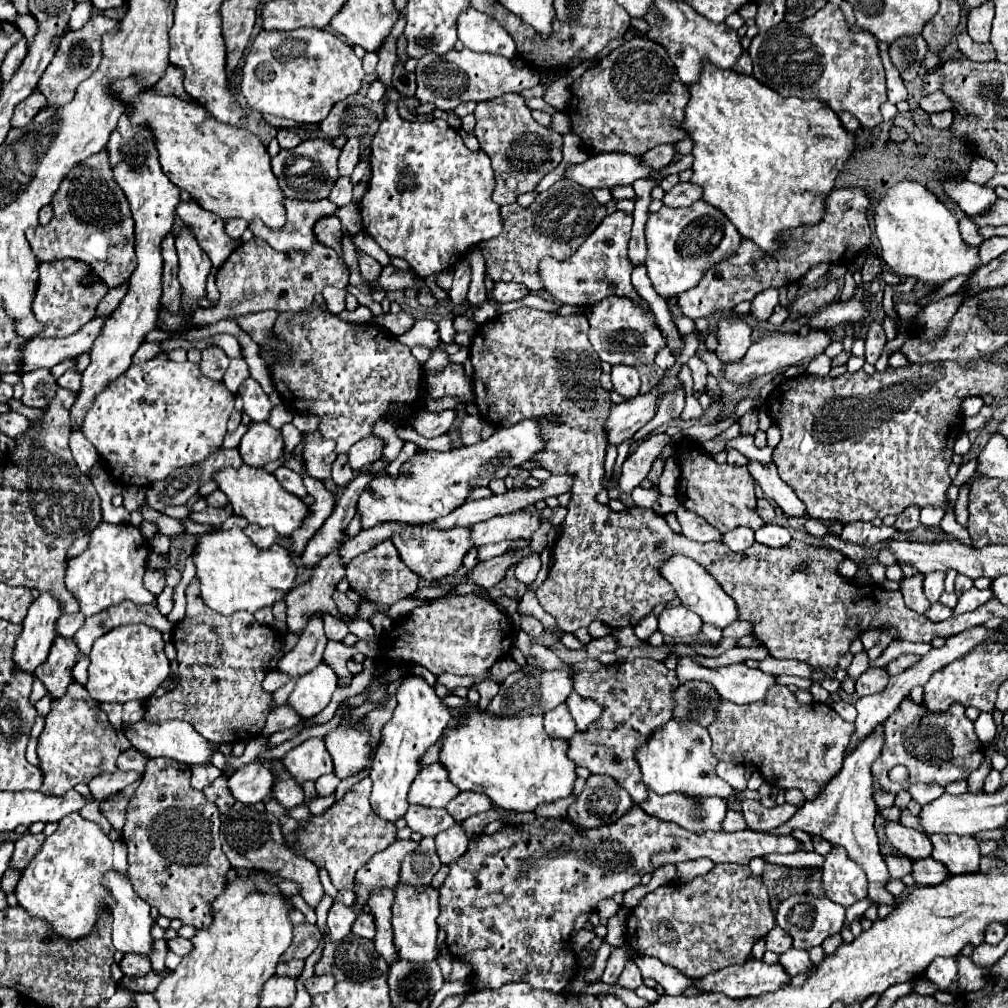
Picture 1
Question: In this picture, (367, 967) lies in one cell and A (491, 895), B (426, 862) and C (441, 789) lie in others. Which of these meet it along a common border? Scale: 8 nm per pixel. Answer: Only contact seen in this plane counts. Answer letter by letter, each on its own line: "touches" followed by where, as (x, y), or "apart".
A: apart
B: apart
C: apart

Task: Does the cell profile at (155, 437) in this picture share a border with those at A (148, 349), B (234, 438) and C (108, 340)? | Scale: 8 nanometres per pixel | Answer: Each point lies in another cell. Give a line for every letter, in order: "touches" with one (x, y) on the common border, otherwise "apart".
A: touches (147, 359)
B: touches (222, 439)
C: touches (99, 391)

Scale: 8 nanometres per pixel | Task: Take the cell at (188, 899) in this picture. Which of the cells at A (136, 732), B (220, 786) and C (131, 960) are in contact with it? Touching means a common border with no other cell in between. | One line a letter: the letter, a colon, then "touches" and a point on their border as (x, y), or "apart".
A: touches (171, 758)
B: touches (211, 801)
C: apart

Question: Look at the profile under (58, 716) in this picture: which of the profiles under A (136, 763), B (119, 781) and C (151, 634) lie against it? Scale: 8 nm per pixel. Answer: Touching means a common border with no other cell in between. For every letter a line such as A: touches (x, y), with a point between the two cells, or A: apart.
A: touches (116, 760)
B: touches (102, 772)
C: touches (88, 693)

